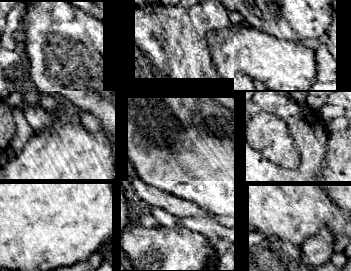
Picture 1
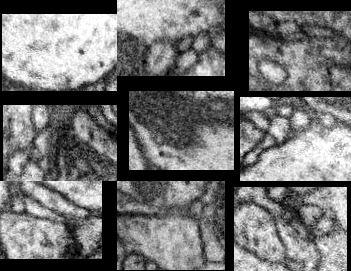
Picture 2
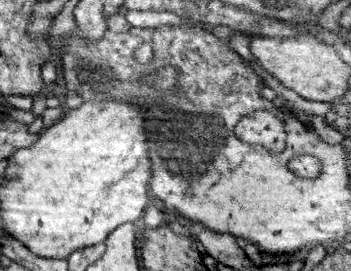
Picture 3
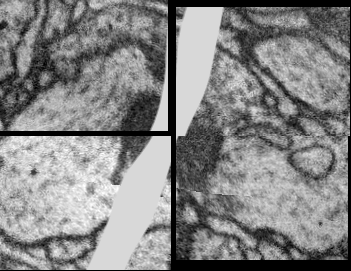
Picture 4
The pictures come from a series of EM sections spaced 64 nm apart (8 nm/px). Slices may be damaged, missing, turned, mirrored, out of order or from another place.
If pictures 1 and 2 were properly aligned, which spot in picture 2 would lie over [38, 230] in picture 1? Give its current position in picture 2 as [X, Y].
[43, 58]

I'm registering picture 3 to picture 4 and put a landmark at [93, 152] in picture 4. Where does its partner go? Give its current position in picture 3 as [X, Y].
[128, 164]

